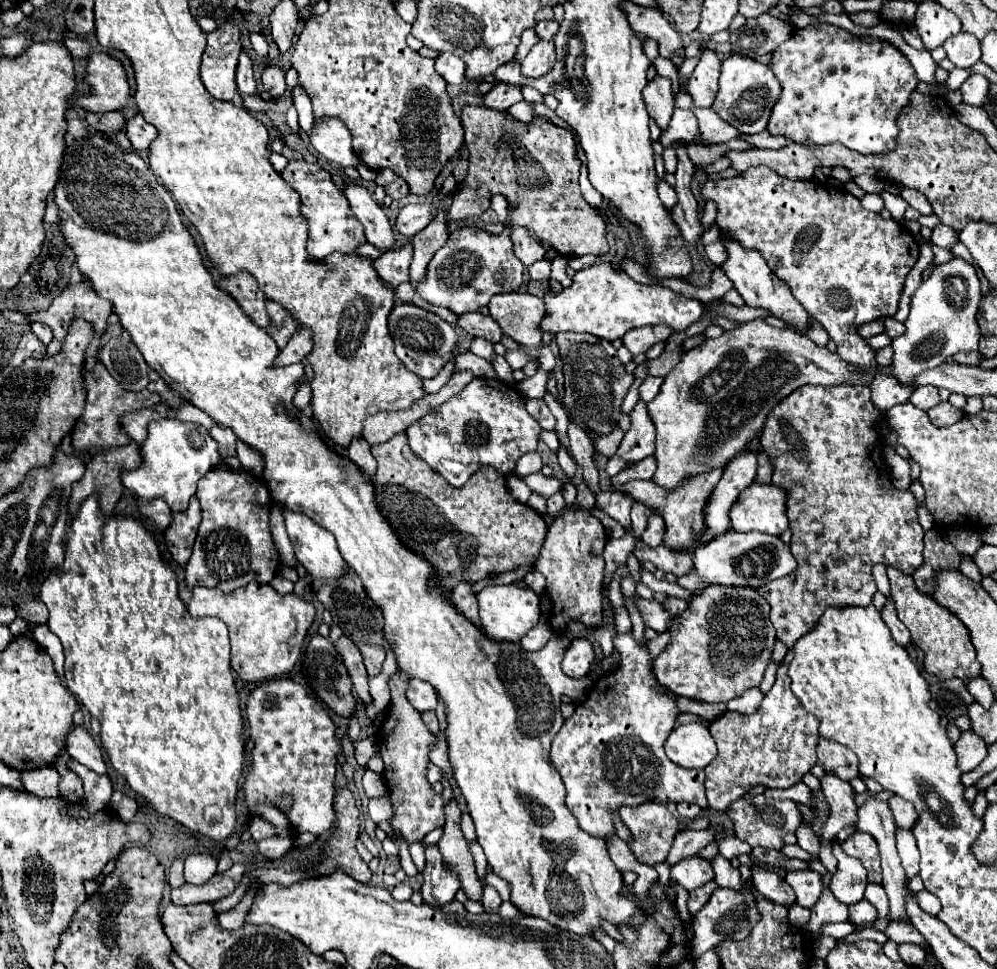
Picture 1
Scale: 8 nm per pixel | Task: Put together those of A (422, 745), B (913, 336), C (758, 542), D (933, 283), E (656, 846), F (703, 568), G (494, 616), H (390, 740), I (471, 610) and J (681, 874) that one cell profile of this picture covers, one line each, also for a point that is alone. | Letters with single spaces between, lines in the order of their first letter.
A H
B D
C F
E
G
I
J

